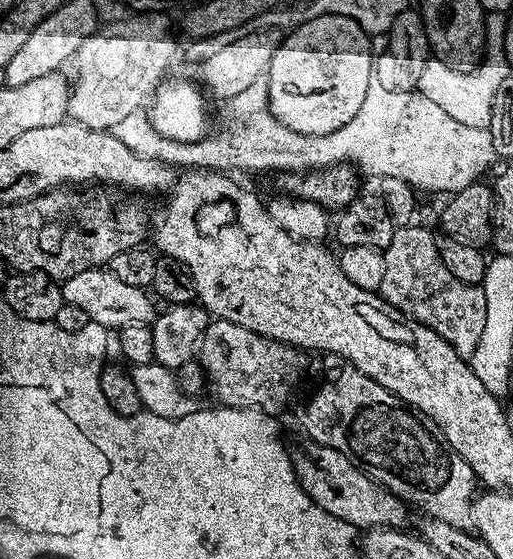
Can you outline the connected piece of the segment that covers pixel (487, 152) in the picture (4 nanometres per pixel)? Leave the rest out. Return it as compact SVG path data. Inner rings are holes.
M371 81L368 85L368 93L364 97L364 105L360 105L356 117L352 117L348 125L340 125L336 133L327 135L305 135L285 127L270 111L265 82L252 85L244 89L244 93L236 93L236 97L229 100L230 120L226 123L226 132L216 136L215 139L204 137L201 142L193 146L188 143L173 143L172 140L156 133L156 129L150 123L150 116L145 110L128 113L128 117L124 117L124 121L117 123L112 133L124 145L128 145L132 153L145 159L160 159L171 165L186 163L182 165L193 164L198 169L209 165L214 169L243 167L246 171L298 171L297 173L320 171L324 167L353 165L363 176L376 175L375 177L402 179L419 192L421 190L446 191L445 193L463 191L468 185L479 182L483 178L482 174L496 163L489 130L460 125L455 118L444 113L435 102L428 101L428 98L422 96L417 89L395 91L385 82L382 83Z

